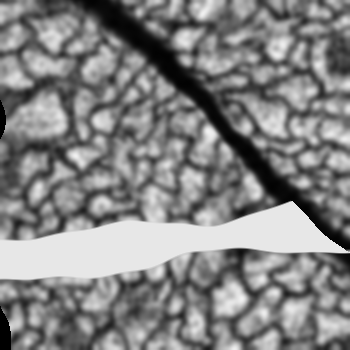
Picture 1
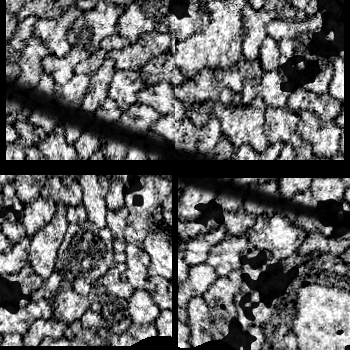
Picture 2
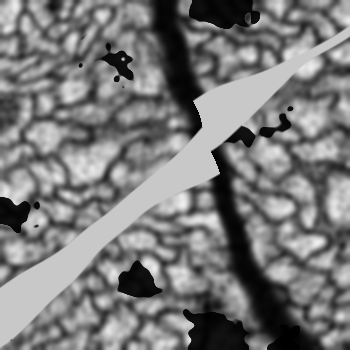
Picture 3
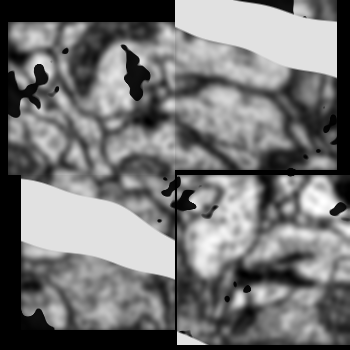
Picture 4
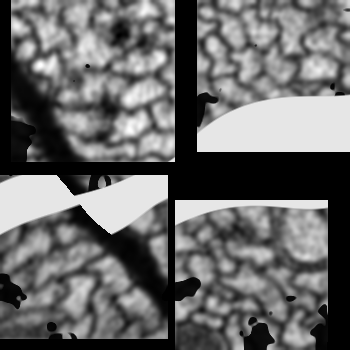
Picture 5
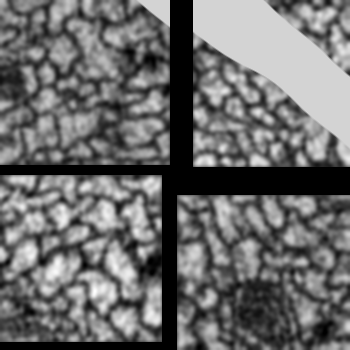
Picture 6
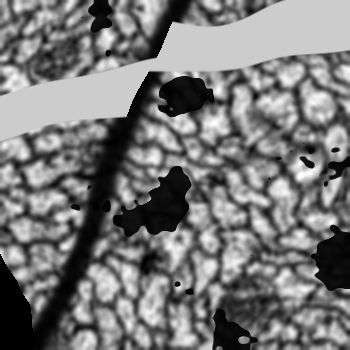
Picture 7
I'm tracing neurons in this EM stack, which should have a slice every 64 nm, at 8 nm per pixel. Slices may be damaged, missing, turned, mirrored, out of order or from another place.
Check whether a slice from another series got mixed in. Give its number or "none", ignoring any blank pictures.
4

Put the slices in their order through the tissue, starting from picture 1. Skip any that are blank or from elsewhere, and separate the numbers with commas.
1, 3, 7, 2, 6, 5

